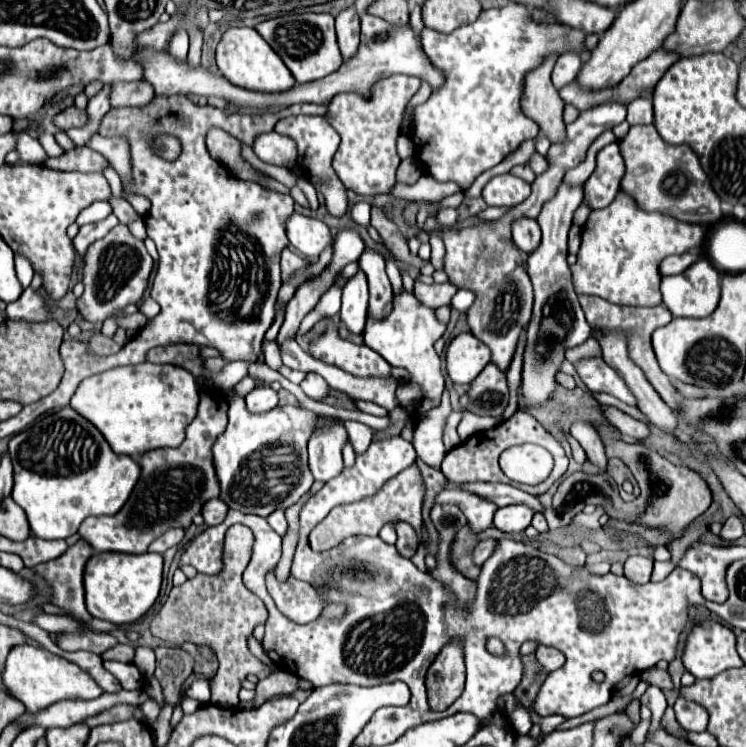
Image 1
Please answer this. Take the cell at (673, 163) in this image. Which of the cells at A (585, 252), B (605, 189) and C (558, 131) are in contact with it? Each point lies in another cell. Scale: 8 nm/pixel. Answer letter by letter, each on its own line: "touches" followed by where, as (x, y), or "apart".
A: touches (639, 207)
B: touches (623, 164)
C: apart

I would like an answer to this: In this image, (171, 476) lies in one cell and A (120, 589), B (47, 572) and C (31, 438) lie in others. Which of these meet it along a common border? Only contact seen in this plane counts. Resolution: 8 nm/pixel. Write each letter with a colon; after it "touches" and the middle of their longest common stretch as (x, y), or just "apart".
A: touches (119, 552)
B: touches (88, 543)
C: touches (122, 506)

